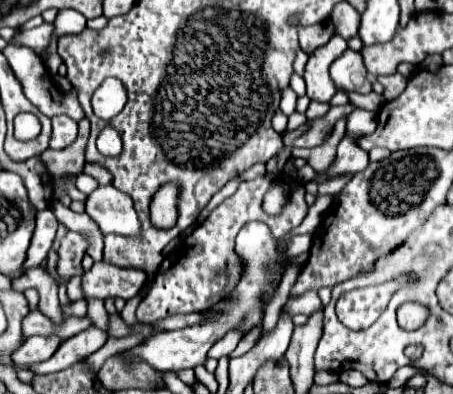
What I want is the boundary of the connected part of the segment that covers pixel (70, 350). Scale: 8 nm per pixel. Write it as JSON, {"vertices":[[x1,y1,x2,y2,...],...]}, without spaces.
{"vertices":[[90,326,88,330,64,340,50,360,36,364,36,366,30,366,30,368,36,374,50,374,50,372,66,370,66,368,74,366,76,362,82,362,84,358,88,358,98,348,102,348,106,344,106,340,108,340,108,336,104,330]]}

